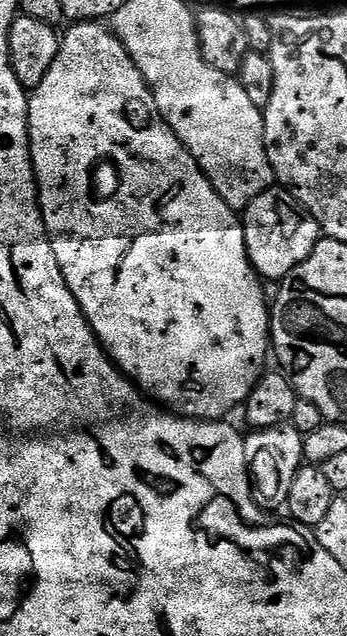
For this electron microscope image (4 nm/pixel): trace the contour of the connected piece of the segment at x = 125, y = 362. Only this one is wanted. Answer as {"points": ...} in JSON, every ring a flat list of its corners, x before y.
{"points":[[76,22,71,25,72,28,67,33,63,33,60,49,58,50,58,58,54,58,54,66,50,66,46,78,42,78,42,82,37,88,31,89,28,98,28,145,32,148,32,169,36,172,36,187,40,193,40,212,44,216,44,225,48,231,50,242,54,246,54,258,58,258,58,266,62,270,62,278,66,278,66,286,70,286,70,290,74,294,74,298,78,302,78,306,82,310,82,314,87,318,88,325,92,327,92,333,100,339,100,345,105,352,112,357,112,363,120,369,123,375,127,376,133,384,142,389,143,395,149,401,155,402,157,405,163,406,167,411,177,415,186,416,190,420,218,420,223,421,227,412,232,412,241,407,248,395,254,390,254,386,260,380,261,376,266,371,264,363,270,360,270,300,269,297,264,297,265,285,262,283,261,277,258,275,255,268,252,267,252,262,248,258,248,247,244,241,244,226,241,217,238,215,237,209,229,206,228,203,218,194,218,190,214,190,214,186,208,180,208,175,200,169,198,162,190,154,190,150,186,150,184,143,178,138,178,134,174,134,174,130,162,118,162,114,158,110,158,102,154,98,152,89,149,88,144,75,138,70,138,66,130,58,130,54,126,50,126,46,112,31,111,27,105,26,100,22]]}

